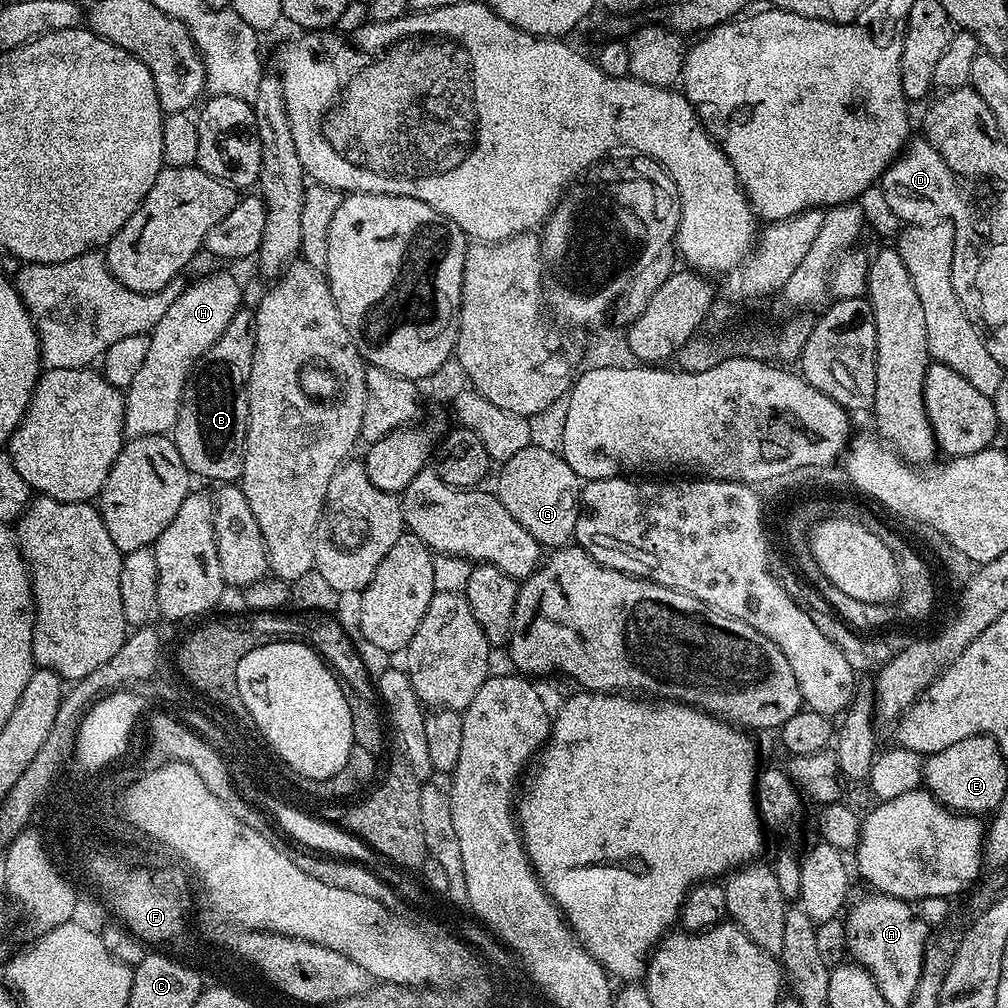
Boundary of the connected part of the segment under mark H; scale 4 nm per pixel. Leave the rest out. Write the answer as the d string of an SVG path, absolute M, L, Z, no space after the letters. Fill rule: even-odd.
M212 272L185 287L184 292L166 310L166 315L150 333L150 350L142 370L124 392L124 434L133 436L163 436L176 427L180 399L197 362L222 338L230 318L242 307L240 284L228 272Z

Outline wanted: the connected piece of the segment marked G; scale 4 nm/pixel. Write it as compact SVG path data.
M531 444L505 460L499 469L494 492L506 510L541 547L548 550L565 547L575 537L582 481L565 462L563 455L555 449L552 451Z

